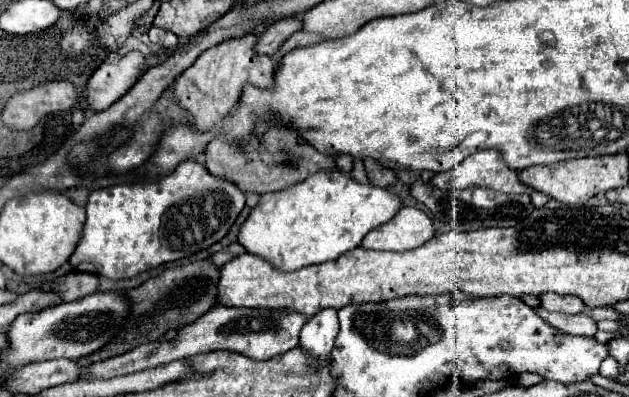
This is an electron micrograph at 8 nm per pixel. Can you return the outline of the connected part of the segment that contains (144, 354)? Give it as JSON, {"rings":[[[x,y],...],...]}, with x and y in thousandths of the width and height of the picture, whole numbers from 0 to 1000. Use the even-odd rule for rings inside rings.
{"rings":[[[343,771],[331,781],[312,816],[299,816],[289,826],[273,861],[258,861],[258,866],[229,866],[219,872],[194,897],[172,902],[165,912],[146,917],[140,937],[127,952],[181,952],[181,947],[197,947],[210,937],[223,937],[232,927],[245,927],[283,902],[302,902],[312,892],[328,892],[328,887],[343,887],[343,882],[372,882],[382,892],[391,892],[404,907],[432,907],[439,897],[448,897],[452,887],[471,877],[477,866],[477,826],[486,816],[490,801],[477,796],[474,786],[464,781],[429,781],[429,776],[362,776],[362,771]]]}

